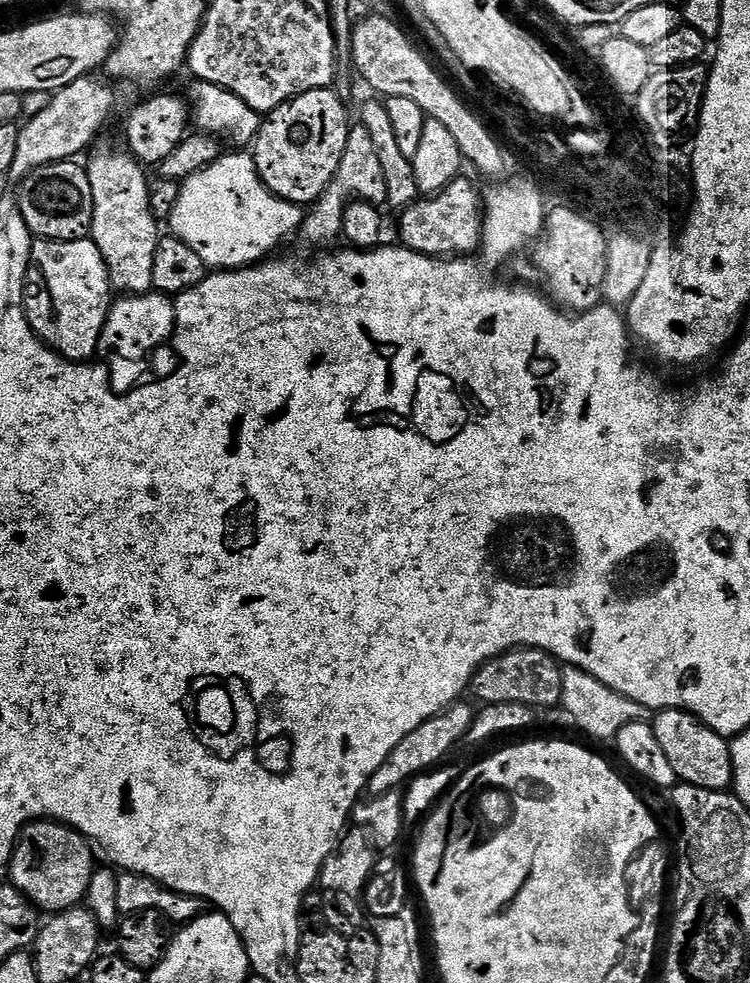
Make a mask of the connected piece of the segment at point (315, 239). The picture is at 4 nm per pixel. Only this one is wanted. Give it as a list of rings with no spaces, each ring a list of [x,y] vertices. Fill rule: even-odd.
[[[359,122],[349,127],[346,150],[342,150],[342,162],[336,171],[335,181],[316,201],[312,210],[316,212],[309,211],[305,215],[302,236],[312,244],[332,244],[336,239],[339,241],[344,231],[344,212],[353,202],[377,206],[387,205],[388,202],[386,174],[382,171],[382,161],[378,158],[374,141],[371,140],[366,126],[362,126]]]

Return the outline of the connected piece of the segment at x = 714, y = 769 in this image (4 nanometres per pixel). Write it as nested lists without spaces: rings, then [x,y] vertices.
[[[665,708],[655,713],[651,721],[654,738],[662,746],[670,766],[674,766],[677,781],[723,792],[733,787],[732,749],[729,741],[710,730],[695,716],[679,708]]]

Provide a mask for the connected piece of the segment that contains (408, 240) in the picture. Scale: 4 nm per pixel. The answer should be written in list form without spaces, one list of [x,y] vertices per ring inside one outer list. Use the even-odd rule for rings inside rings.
[[[461,174],[452,180],[441,192],[421,198],[400,216],[400,240],[403,247],[423,256],[437,258],[459,258],[479,249],[482,227],[482,192]]]

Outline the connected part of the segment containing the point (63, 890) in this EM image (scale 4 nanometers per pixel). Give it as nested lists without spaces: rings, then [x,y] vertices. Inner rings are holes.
[[[34,820],[24,825],[12,852],[10,883],[37,909],[48,914],[64,912],[77,907],[87,897],[94,871],[92,856],[94,860],[94,849],[81,832],[54,820]]]

